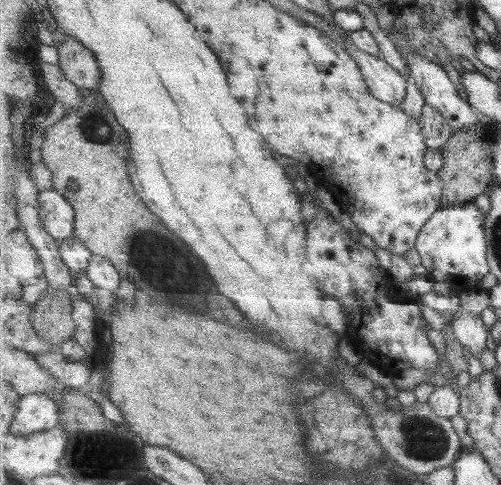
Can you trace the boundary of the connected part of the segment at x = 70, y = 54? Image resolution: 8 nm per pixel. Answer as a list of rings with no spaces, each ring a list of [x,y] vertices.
[[[65,35],[58,55],[61,70],[76,87],[96,90],[102,84],[102,69],[95,54],[74,37]]]

